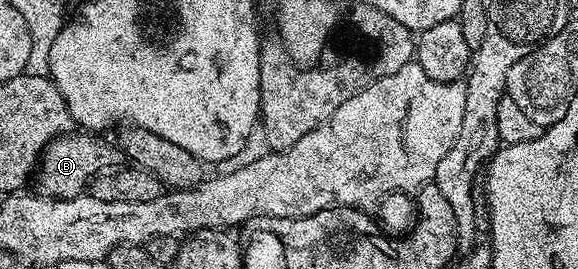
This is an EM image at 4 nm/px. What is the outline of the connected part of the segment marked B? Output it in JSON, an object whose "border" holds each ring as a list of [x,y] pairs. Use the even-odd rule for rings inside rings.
{"border":[[[70,132],[56,138],[41,153],[41,161],[35,171],[36,193],[47,198],[78,198],[86,193],[90,182],[99,174],[120,167],[123,155],[116,145],[104,142],[93,132]]]}

